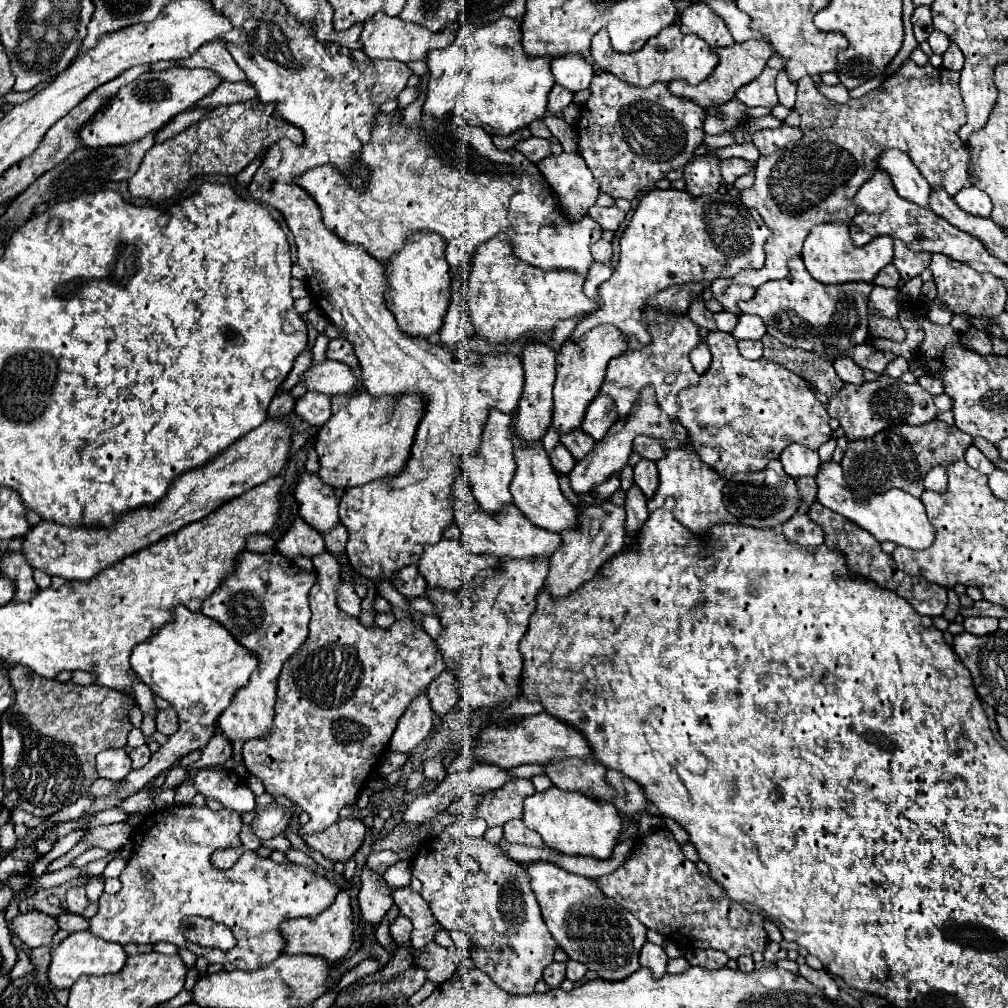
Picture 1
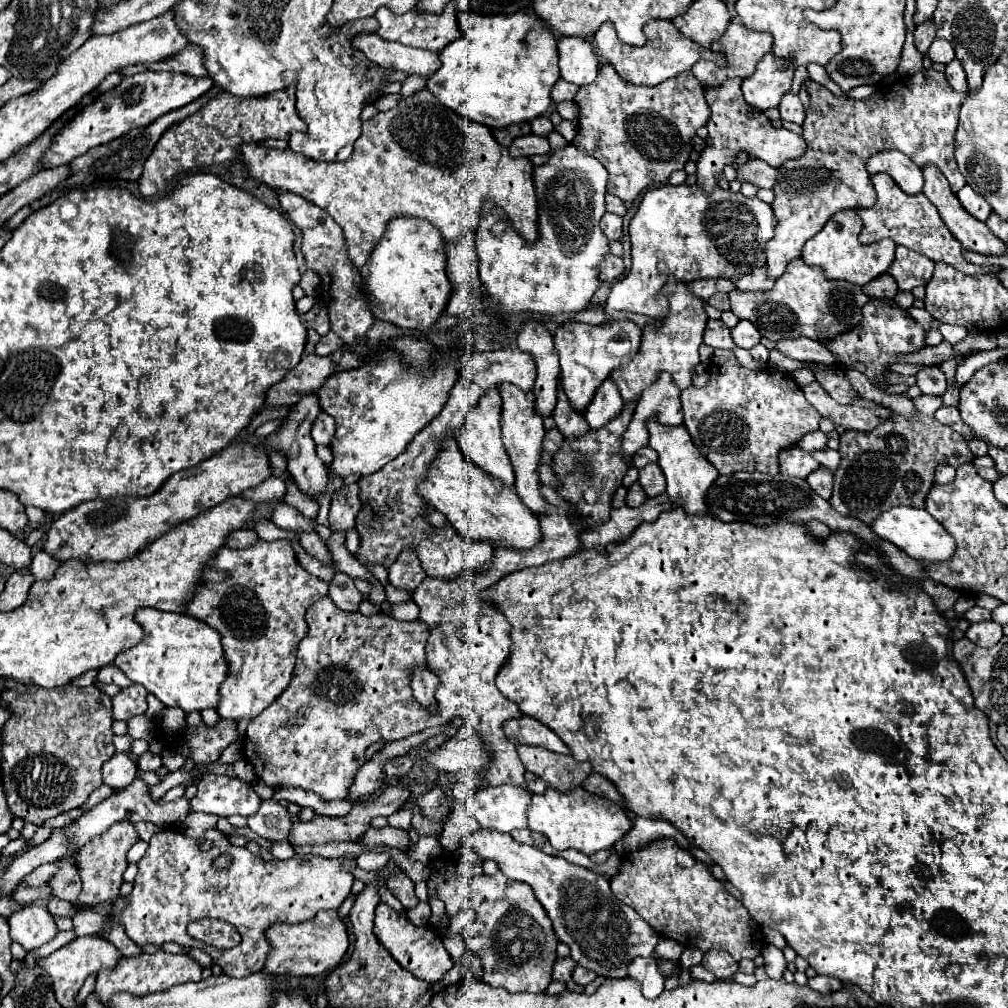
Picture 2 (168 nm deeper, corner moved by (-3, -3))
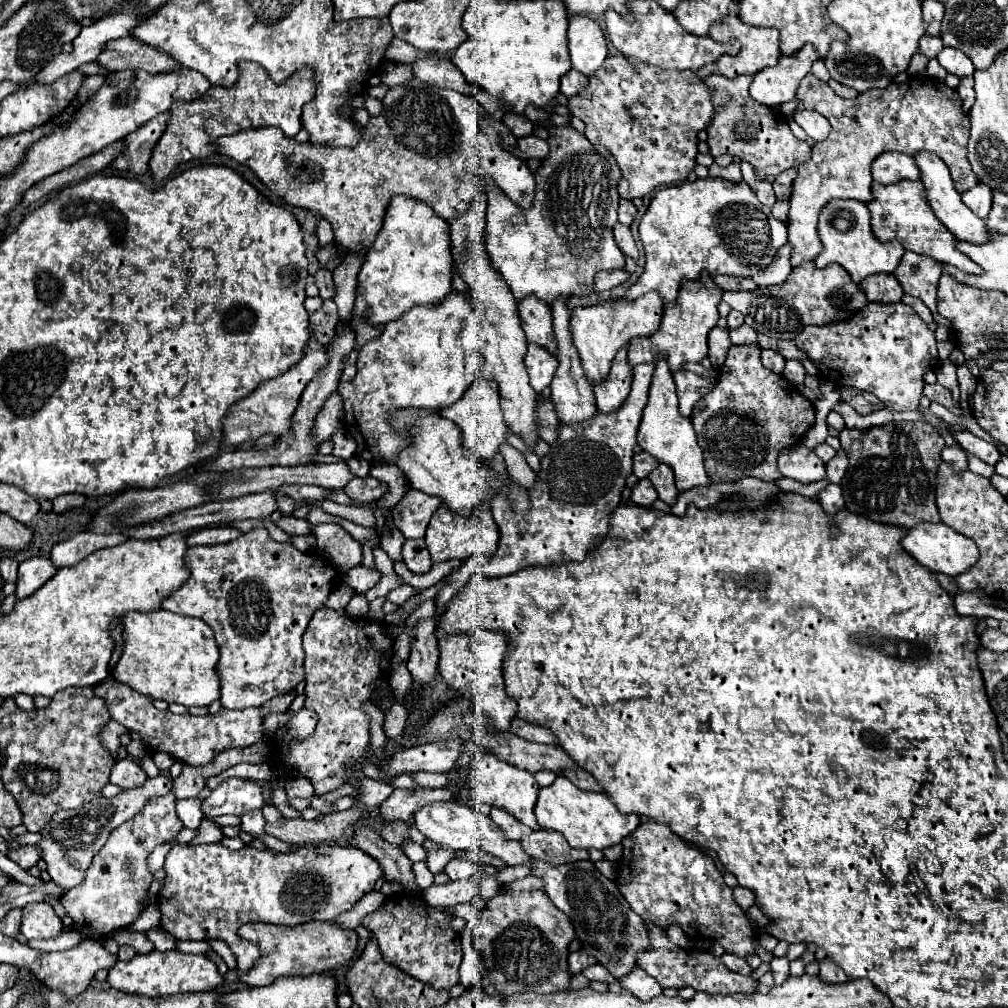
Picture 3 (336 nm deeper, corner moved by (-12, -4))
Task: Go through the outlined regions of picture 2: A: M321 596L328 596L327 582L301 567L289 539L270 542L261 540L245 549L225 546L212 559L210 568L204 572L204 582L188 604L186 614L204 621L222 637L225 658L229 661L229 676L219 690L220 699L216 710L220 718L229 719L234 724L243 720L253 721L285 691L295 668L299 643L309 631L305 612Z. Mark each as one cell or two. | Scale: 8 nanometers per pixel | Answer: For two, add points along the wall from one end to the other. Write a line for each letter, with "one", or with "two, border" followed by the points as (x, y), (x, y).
A: one

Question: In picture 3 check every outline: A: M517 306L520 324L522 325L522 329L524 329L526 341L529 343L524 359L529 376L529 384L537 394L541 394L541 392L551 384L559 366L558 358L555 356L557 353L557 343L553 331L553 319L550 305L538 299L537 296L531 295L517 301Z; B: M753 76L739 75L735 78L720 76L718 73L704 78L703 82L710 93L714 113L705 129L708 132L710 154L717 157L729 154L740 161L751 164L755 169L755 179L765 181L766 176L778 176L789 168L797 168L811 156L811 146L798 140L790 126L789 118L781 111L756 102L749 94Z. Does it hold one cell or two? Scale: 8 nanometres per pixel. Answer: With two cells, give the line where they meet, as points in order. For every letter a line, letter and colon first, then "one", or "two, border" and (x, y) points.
A: two, border (529, 343), (538, 343), (554, 355)
B: one

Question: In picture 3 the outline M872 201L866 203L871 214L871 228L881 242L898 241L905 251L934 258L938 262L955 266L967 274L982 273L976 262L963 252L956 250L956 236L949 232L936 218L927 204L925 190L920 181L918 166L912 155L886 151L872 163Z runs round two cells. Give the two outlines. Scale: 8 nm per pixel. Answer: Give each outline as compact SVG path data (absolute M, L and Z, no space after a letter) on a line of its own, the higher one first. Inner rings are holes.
M886 151L872 163L871 176L878 184L894 184L900 180L920 181L918 166L912 155Z
M900 180L889 185L873 182L871 191L872 201L866 203L866 206L871 214L871 228L878 240L881 242L898 241L905 251L929 256L938 262L955 266L967 274L982 273L976 262L963 252L956 250L956 236L949 232L931 211L921 181Z

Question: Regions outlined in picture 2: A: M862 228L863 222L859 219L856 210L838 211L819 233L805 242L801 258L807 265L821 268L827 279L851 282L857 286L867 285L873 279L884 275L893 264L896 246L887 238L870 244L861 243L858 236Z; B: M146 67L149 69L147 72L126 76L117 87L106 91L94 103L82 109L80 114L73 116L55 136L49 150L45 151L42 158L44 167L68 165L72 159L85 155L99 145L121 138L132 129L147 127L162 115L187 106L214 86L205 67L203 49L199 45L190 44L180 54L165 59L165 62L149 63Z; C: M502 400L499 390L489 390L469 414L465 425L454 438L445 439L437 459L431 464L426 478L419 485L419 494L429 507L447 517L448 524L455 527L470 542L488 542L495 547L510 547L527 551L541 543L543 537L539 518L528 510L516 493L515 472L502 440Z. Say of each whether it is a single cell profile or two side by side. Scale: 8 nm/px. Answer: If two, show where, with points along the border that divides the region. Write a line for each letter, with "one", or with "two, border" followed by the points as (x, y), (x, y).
A: one
B: two, border (149, 70), (176, 71), (195, 76), (207, 76)
C: two, border (455, 437), (458, 447), (472, 462), (494, 477), (500, 485), (514, 487)

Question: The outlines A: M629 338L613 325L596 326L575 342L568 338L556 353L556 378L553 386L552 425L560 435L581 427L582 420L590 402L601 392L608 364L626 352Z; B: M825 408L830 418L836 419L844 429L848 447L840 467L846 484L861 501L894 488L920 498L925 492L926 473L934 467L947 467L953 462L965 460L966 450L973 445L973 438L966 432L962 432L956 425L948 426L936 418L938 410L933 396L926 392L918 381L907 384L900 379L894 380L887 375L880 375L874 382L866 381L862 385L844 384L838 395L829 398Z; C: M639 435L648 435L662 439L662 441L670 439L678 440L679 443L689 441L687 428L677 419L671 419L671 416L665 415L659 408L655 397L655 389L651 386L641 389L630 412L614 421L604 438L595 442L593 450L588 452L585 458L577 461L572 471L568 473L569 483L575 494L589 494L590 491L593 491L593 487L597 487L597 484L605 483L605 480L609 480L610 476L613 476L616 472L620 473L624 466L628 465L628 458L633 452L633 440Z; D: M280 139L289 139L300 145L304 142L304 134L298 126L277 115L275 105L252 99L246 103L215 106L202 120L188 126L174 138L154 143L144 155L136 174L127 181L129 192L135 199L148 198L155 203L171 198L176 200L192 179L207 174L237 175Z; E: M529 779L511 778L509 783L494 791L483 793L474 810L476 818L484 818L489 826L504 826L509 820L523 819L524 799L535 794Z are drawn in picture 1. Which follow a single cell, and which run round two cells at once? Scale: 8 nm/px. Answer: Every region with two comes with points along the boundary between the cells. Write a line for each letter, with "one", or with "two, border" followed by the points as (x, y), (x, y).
A: one
B: two, border (935, 418), (918, 425), (901, 423), (885, 427), (870, 437), (848, 441)
C: one
D: one
E: one

